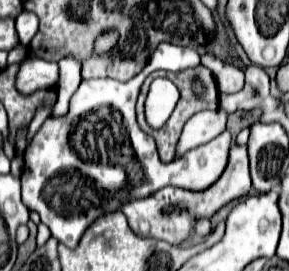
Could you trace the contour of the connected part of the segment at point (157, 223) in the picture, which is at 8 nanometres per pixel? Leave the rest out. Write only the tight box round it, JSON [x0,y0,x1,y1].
[121,146,251,244]

